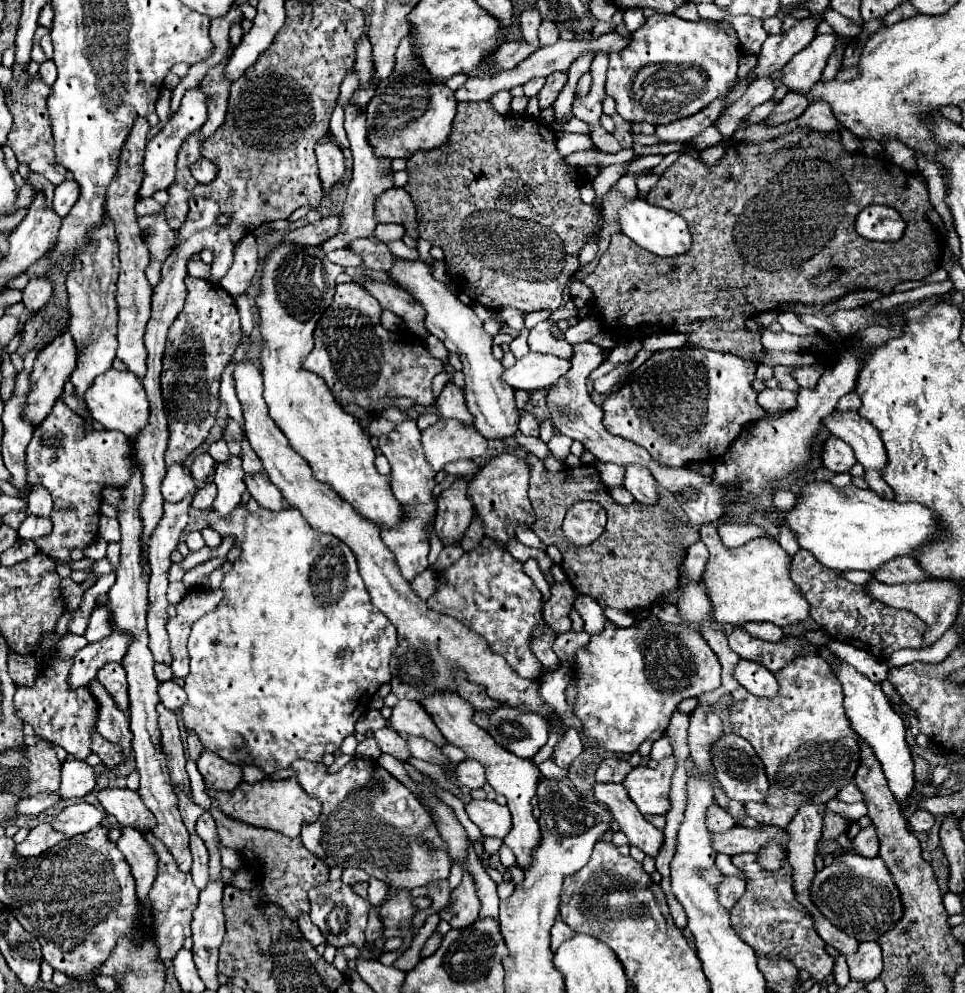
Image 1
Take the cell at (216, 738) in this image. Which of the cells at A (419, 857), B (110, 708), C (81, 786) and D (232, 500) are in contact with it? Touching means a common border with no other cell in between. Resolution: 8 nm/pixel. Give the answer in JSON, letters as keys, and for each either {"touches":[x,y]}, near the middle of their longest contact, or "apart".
{"A":{"touches":[306,760]},"B":"apart","C":"apart","D":{"touches":[227,516]}}

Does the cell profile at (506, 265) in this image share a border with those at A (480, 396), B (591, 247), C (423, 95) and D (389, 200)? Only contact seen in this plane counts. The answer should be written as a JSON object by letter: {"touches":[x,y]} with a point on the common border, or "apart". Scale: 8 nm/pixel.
{"A":{"touches":[452,286]},"B":{"touches":[581,248]},"C":{"touches":[445,140]},"D":{"touches":[415,210]}}

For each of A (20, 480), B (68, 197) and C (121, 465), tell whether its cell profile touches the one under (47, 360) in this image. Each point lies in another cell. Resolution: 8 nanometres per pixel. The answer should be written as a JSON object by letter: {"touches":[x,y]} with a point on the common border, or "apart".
{"A":{"touches":[28,391]},"B":"apart","C":{"touches":[48,413]}}

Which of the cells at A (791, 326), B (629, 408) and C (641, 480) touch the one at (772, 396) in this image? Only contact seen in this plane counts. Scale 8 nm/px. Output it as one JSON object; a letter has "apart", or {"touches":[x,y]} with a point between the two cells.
{"A":"apart","B":{"touches":[759,404]},"C":"apart"}

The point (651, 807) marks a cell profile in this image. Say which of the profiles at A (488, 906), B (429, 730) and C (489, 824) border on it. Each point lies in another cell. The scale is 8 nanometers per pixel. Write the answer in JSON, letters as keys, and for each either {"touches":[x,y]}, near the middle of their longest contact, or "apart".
{"A":"apart","B":"apart","C":"apart"}

